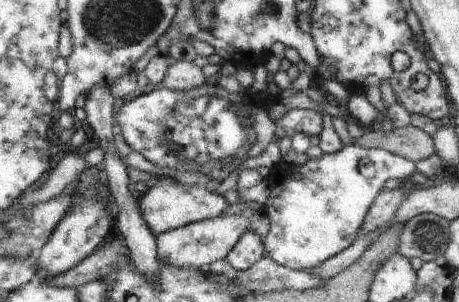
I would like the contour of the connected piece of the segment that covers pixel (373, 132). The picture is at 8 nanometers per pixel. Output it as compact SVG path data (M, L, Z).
M413 125L399 129L393 128L392 132L386 136L382 136L382 132L377 128L366 130L361 137L354 138L353 144L350 145L369 149L381 148L414 163L435 153L433 138Z

